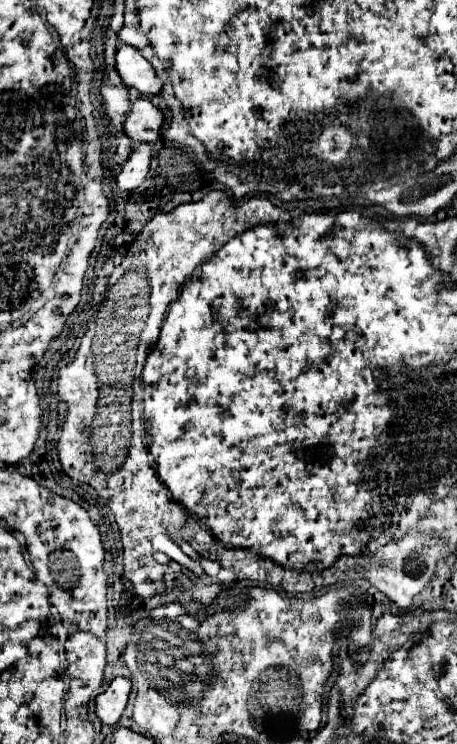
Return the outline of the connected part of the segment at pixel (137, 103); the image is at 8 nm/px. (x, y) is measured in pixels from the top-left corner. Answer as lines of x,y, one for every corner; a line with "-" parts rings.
131,99
131,109
123,123
125,135
129,139
153,143
159,139
159,129
163,123
163,113
149,99

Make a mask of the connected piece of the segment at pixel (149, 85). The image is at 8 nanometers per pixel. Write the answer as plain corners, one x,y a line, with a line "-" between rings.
121,45
117,49
117,63
115,63
123,83
129,89
137,89
141,95
157,95
163,87
161,79
153,73
151,63
141,55
139,49
131,45

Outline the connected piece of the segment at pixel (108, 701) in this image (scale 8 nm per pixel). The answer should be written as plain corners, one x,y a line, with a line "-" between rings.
117,677
111,681
111,685
101,695
95,697
95,713
103,725
113,727
119,721
127,705
129,691
131,691
129,679

